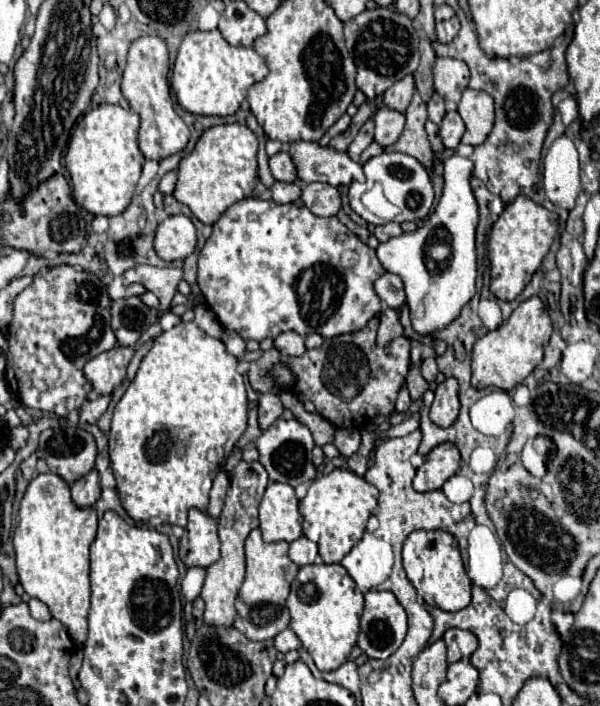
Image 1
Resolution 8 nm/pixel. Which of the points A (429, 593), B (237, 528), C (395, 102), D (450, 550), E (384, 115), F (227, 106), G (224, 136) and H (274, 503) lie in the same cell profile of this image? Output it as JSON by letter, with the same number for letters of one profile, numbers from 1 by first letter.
{"A":1,"B":2,"C":3,"D":1,"E":4,"F":5,"G":6,"H":7}

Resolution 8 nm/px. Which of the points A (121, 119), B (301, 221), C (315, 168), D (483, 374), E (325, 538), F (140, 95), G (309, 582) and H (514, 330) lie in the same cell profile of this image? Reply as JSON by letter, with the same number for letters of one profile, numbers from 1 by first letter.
{"A":1,"B":2,"C":3,"D":4,"E":5,"F":6,"G":7,"H":4}

